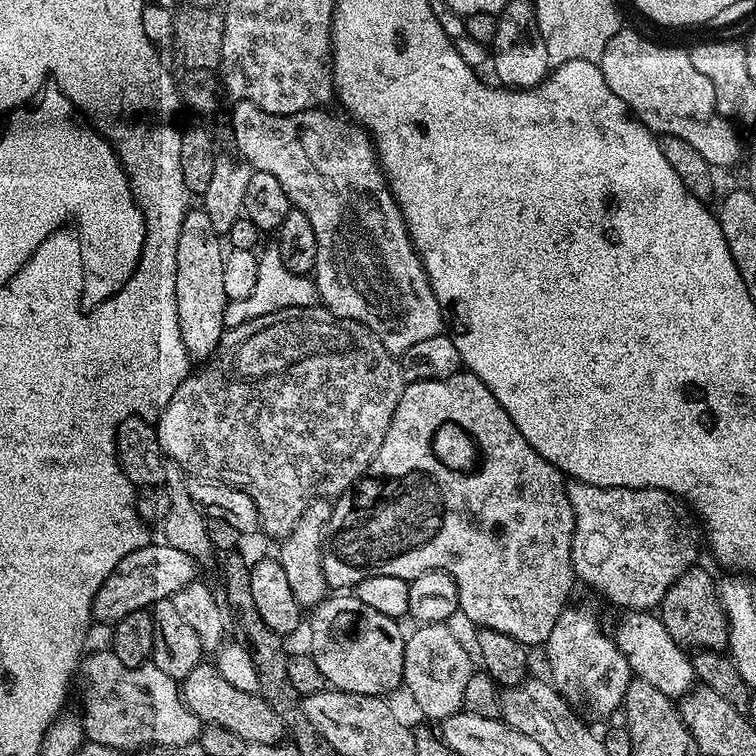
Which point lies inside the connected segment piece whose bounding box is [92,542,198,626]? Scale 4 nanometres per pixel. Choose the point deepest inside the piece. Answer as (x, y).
(154, 572)

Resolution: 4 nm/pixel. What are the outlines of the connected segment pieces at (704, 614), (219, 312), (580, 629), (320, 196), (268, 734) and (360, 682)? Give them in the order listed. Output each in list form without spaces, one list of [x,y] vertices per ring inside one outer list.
[[[700,567],[689,568],[673,582],[670,590],[666,590],[666,598],[662,598],[658,615],[682,649],[724,650],[728,647],[728,620],[716,594],[717,581]]]
[[[202,206],[189,207],[182,222],[182,234],[178,236],[177,316],[180,319],[182,342],[189,357],[193,361],[200,360],[196,362],[207,361],[220,345],[220,339],[226,331],[224,311],[230,307],[230,301],[224,279],[225,259],[226,248],[221,233],[214,230],[208,211]]]
[[[569,606],[562,614],[558,614],[558,622],[554,622],[554,630],[550,630],[550,638],[545,640],[542,651],[548,655],[548,668],[552,671],[550,683],[565,700],[577,702],[581,700],[592,712],[600,716],[608,716],[619,709],[624,702],[624,695],[634,678],[631,666],[627,662],[622,650],[611,635],[604,633],[600,620],[588,608]]]
[[[237,100],[231,106],[233,107],[232,136],[236,139],[237,148],[235,151],[255,171],[274,174],[274,178],[278,178],[278,182],[282,182],[282,190],[286,190],[293,208],[302,210],[302,214],[306,214],[306,218],[310,218],[310,226],[314,226],[314,238],[318,242],[314,279],[319,303],[335,316],[341,316],[343,320],[352,320],[355,324],[361,324],[363,328],[368,329],[378,337],[382,342],[382,346],[386,346],[386,350],[393,354],[403,354],[406,350],[410,350],[410,346],[414,346],[418,342],[424,342],[426,338],[441,335],[446,328],[446,317],[443,310],[440,309],[440,303],[434,294],[434,290],[430,286],[430,278],[424,269],[424,263],[420,260],[416,247],[412,244],[411,237],[408,236],[408,224],[404,221],[402,210],[394,198],[388,183],[388,177],[385,176],[383,168],[380,167],[380,158],[376,154],[376,145],[372,143],[372,137],[368,135],[367,131],[343,115],[340,115],[340,117],[328,112],[332,110],[312,108],[308,112],[279,116],[273,112],[262,110],[257,104],[252,104],[248,100]]]
[[[201,662],[198,666],[194,666],[194,670],[190,670],[190,674],[182,682],[182,695],[184,705],[205,725],[226,726],[228,730],[234,730],[238,738],[247,740],[249,745],[276,746],[283,741],[280,739],[285,739],[286,729],[282,718],[274,714],[274,710],[266,703],[264,697],[254,692],[238,690],[238,686],[226,682],[226,678],[222,678],[215,663]]]
[[[332,594],[311,609],[312,648],[310,654],[322,670],[325,681],[335,691],[362,694],[363,696],[387,697],[387,692],[398,689],[404,682],[404,641],[405,629],[400,629],[401,621],[394,616],[378,614],[371,606],[366,606],[354,594]]]

